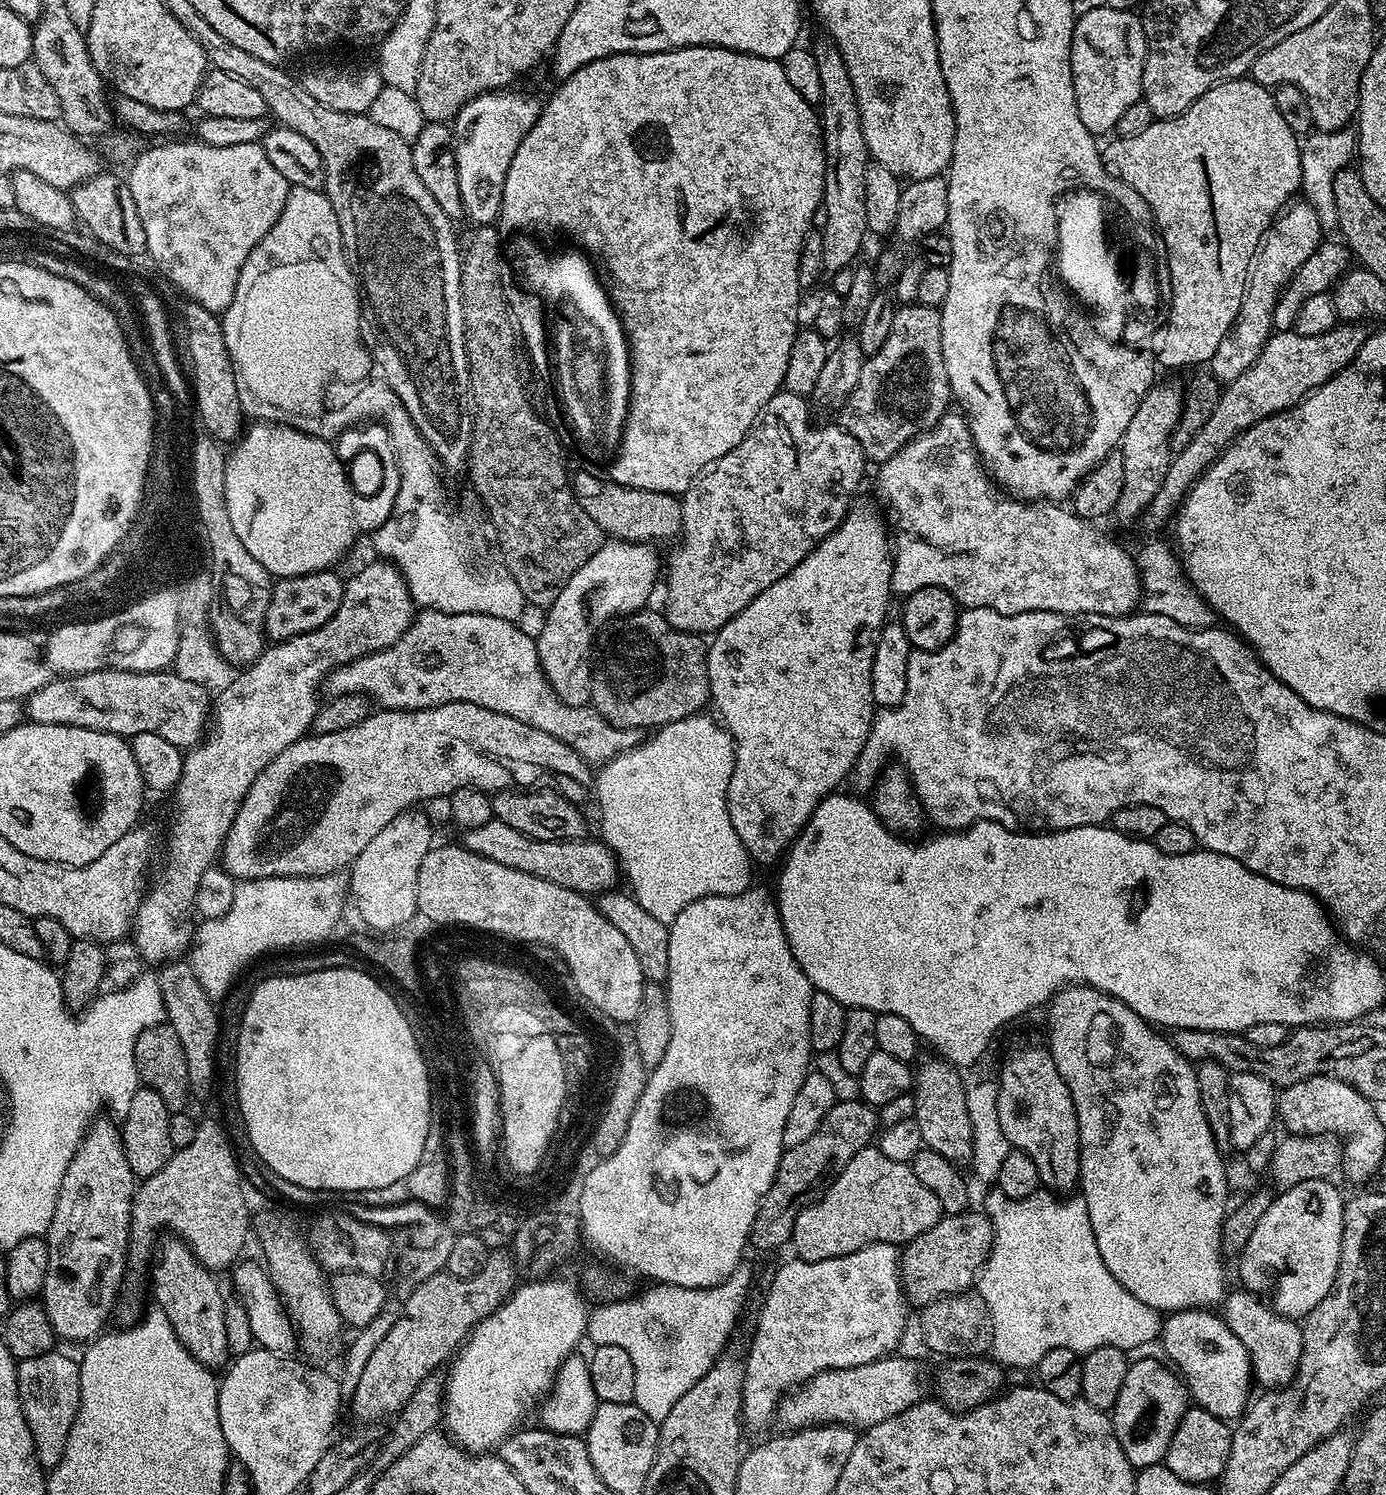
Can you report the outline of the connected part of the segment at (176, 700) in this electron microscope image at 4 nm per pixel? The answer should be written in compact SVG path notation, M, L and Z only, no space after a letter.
M103 668L93 672L64 674L49 679L46 686L34 690L26 698L26 716L31 723L46 726L78 726L82 730L98 730L131 738L138 734L156 732L166 742L174 742L182 750L200 743L210 720L210 692L205 686L180 678L173 670L163 672L127 672L117 668Z

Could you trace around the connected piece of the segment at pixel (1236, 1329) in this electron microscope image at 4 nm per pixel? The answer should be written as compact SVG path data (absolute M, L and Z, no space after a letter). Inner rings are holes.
M1247 1290L1229 1291L1222 1301L1222 1319L1226 1326L1246 1346L1252 1357L1252 1375L1255 1383L1264 1390L1285 1388L1296 1377L1302 1356L1302 1328L1297 1321L1280 1316L1259 1295ZM1261 1384L1261 1385L1260 1385Z

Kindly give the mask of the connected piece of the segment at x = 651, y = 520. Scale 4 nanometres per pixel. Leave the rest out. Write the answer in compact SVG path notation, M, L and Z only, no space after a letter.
M580 472L571 477L572 492L582 506L601 528L603 535L618 540L635 540L637 542L657 542L679 537L682 510L680 500L665 492L638 490L622 486L611 478L604 480L592 472Z

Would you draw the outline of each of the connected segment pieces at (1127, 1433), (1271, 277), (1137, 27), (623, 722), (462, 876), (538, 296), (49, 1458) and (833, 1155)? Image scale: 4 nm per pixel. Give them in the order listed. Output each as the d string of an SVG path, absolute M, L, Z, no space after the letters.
M1133 1359L1126 1370L1122 1390L1118 1390L1118 1402L1110 1413L1118 1446L1122 1446L1122 1454L1126 1454L1136 1470L1163 1461L1170 1438L1174 1438L1174 1430L1178 1430L1178 1422L1184 1417L1186 1389L1181 1377L1167 1363L1161 1363Z
M1289 203L1264 229L1255 245L1252 258L1248 261L1238 318L1234 318L1230 330L1226 330L1226 338L1222 338L1218 350L1214 350L1212 359L1206 365L1207 371L1221 385L1234 382L1234 378L1238 378L1242 370L1250 370L1250 366L1260 357L1262 346L1266 346L1269 336L1274 332L1272 315L1281 292L1294 278L1298 266L1302 266L1302 262L1306 262L1306 258L1310 258L1310 254L1314 254L1314 250L1322 242L1318 214L1309 204L1296 203Z
M1103 6L1075 17L1070 46L1070 70L1078 118L1090 134L1103 138L1115 129L1118 117L1142 98L1142 70L1148 43L1135 11Z
M641 610L639 612L629 612L627 616L618 616L615 620L604 625L600 629L594 641L594 663L592 664L592 687L590 689L590 704L595 708L601 716L607 718L609 724L615 728L631 728L633 730L641 730L640 728L648 728L647 730L655 730L661 728L664 724L670 722L678 722L687 716L697 715L701 711L700 708L710 700L708 691L708 649L705 641L697 633L679 632L676 628L668 627L668 617L663 611L648 612L649 610Z
M433 846L422 858L422 866L418 870L418 896L422 896L423 904L434 904L440 912L440 921L460 920L484 928L499 929L511 932L512 935L531 937L532 940L544 940L555 944L571 961L575 969L580 988L588 996L605 1008L607 1013L621 1020L636 1016L642 1010L642 990L646 983L642 974L642 966L638 966L638 957L630 942L600 913L599 907L592 904L587 895L575 892L566 886L558 886L554 882L546 882L542 878L534 878L534 874L522 874L522 870L510 870L510 866L502 866L502 862L490 862L490 858L482 858L468 848L440 848Z
M522 236L517 240L518 242L518 252L514 260L514 266L516 268L514 274L518 278L519 286L524 290L520 300L524 304L530 304L532 306L536 305L537 302L543 310L540 310L536 314L536 340L538 343L542 344L546 340L546 334L548 332L546 328L546 320L552 322L552 343L545 346L544 350L548 353L544 362L548 366L548 374L554 380L554 386L556 388L557 394L560 396L560 404L563 407L565 418L568 420L568 424L572 430L572 434L580 445L580 448L584 452L590 452L592 454L600 454L605 448L613 449L617 440L619 439L620 429L623 427L623 422L625 417L628 416L628 404L629 398L631 396L631 356L628 352L628 340L624 332L624 325L620 320L620 315L616 310L615 305L611 301L611 297L607 292L607 289L600 284L596 272L593 266L590 264L591 259L584 255L582 256L578 252L560 252L558 254L550 254L544 249L540 248L536 243L528 240L529 237Z
M53 1350L19 1361L16 1366L18 1394L22 1402L22 1414L30 1434L34 1438L36 1456L40 1467L51 1470L64 1460L66 1442L70 1430L80 1413L80 1366L75 1359L63 1356L60 1350Z
M860 1098L837 1100L830 1114L822 1118L818 1130L814 1130L814 1134L806 1138L806 1142L793 1148L785 1148L778 1162L774 1182L758 1206L750 1237L751 1247L761 1248L764 1252L771 1248L780 1248L783 1244L785 1247L791 1241L798 1214L802 1214L806 1206L823 1196L836 1176L846 1170L846 1162L850 1162L854 1154L869 1147L877 1139L880 1127L880 1117L873 1105L865 1104Z

